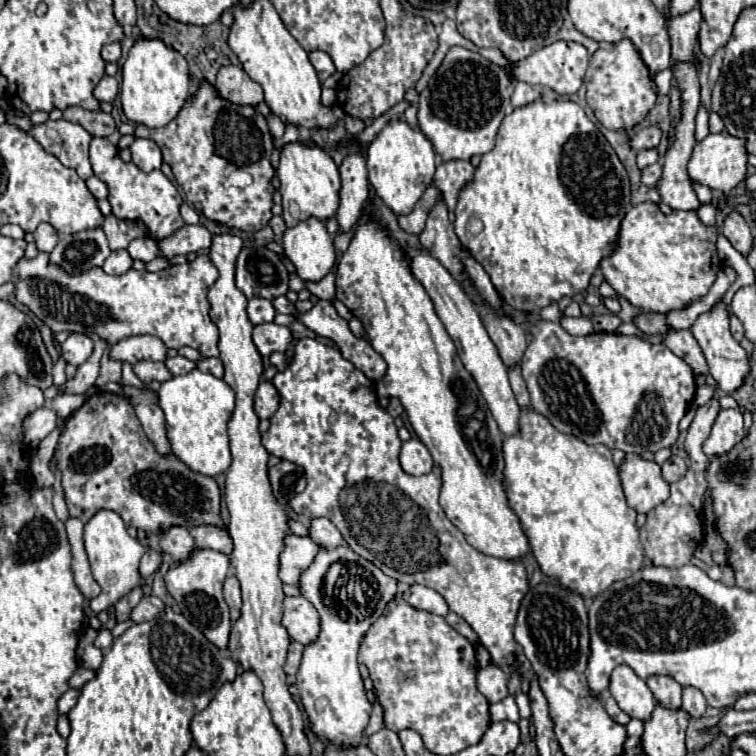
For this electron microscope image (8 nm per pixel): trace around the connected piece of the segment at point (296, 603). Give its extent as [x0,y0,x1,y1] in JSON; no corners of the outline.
[282,595,320,645]

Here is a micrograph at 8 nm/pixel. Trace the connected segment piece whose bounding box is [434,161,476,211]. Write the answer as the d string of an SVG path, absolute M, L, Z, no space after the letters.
M448 161L436 169L434 185L440 189L450 211L454 211L462 187L466 187L466 183L474 179L474 171L476 169L470 161Z

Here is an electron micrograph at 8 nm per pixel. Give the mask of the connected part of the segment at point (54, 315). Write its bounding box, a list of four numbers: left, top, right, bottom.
[12,253,218,357]

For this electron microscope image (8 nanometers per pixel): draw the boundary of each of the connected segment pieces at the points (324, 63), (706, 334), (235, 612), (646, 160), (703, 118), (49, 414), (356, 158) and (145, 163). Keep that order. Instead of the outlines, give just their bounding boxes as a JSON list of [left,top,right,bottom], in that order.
[[310,51,336,83],[692,303,750,393],[224,573,242,621],[638,149,658,169],[696,105,708,141],[24,407,58,447],[338,155,368,233],[130,137,162,171]]

